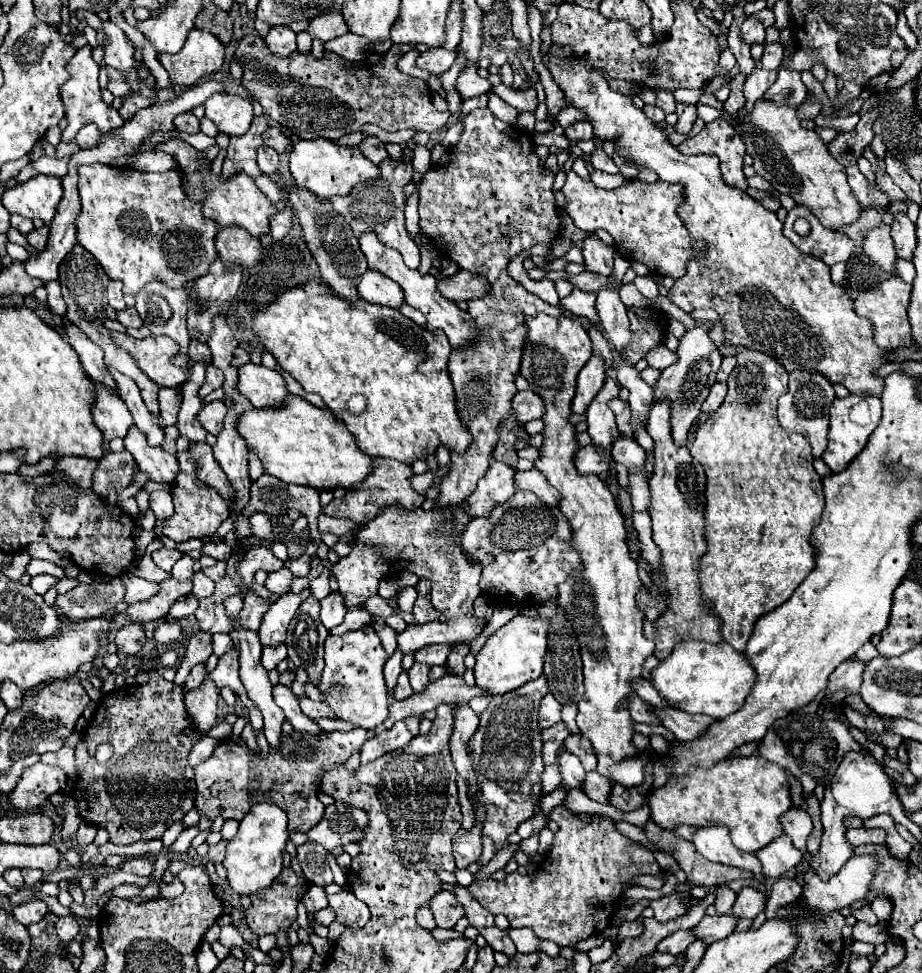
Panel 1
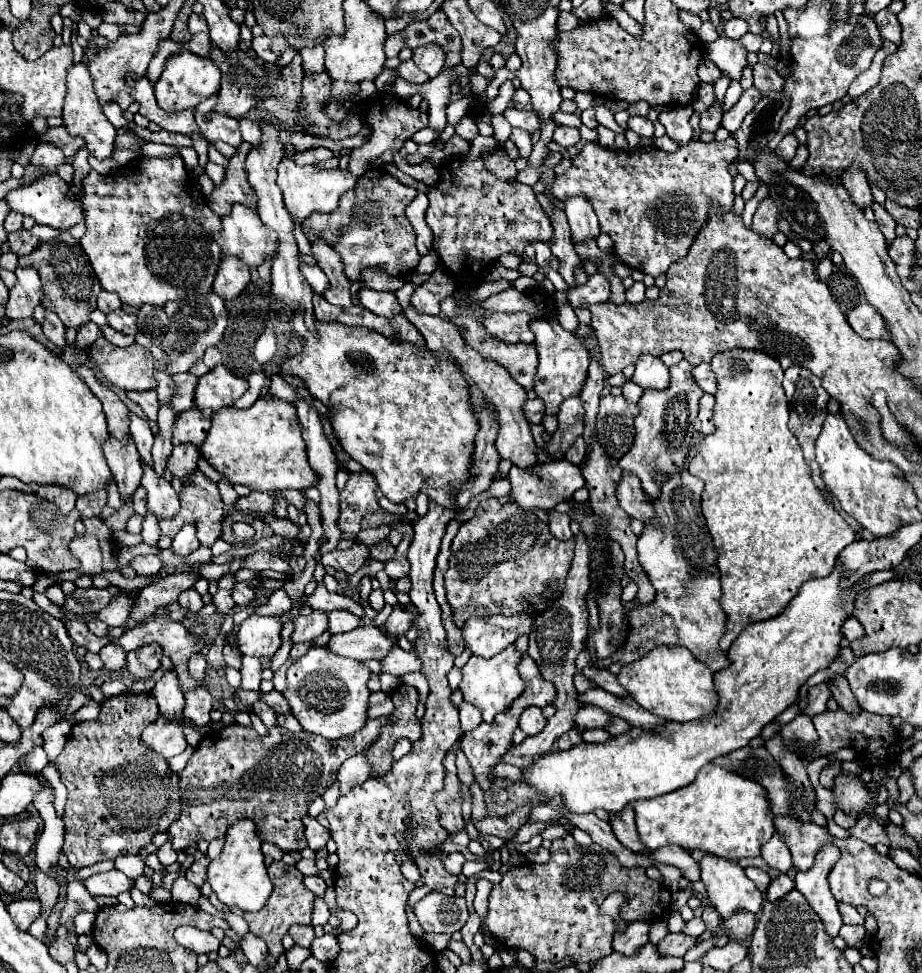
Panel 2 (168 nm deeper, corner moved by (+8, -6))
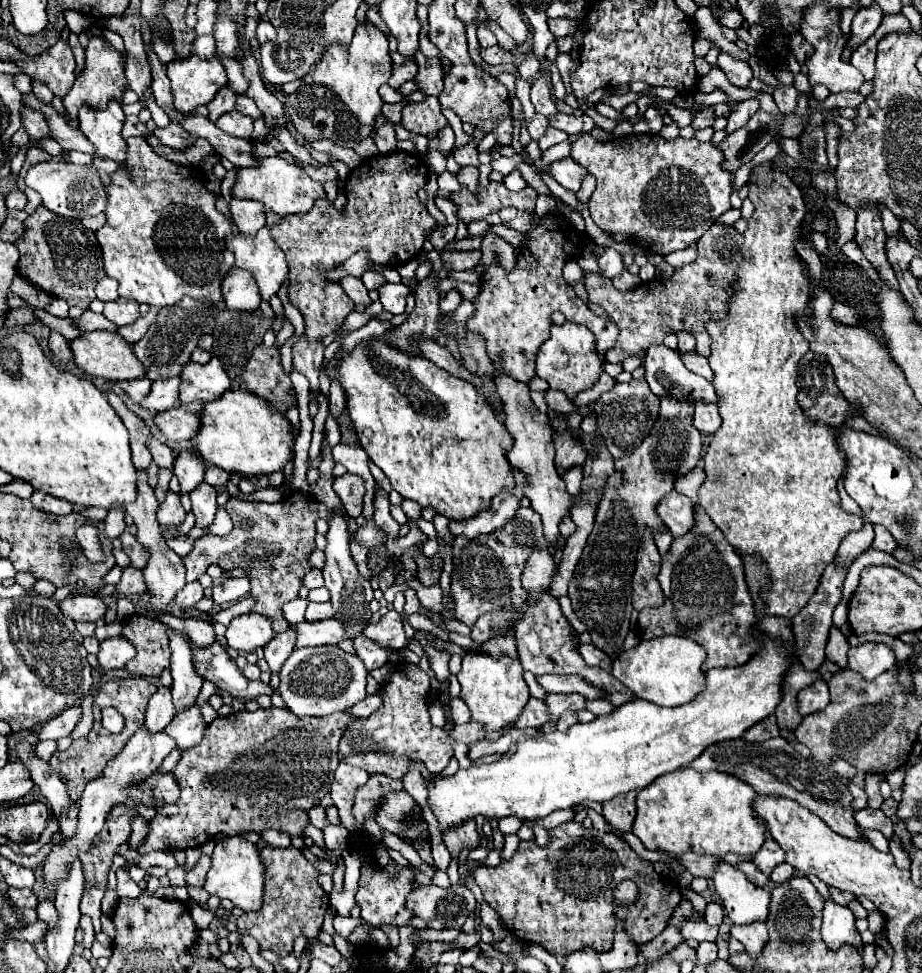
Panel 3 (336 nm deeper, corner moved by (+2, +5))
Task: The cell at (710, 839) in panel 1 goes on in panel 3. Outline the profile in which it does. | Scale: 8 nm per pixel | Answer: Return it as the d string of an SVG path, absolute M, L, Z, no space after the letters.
M718 862L714 866L712 882L722 898L726 914L734 924L750 924L756 920L766 920L770 892L750 882L738 866Z

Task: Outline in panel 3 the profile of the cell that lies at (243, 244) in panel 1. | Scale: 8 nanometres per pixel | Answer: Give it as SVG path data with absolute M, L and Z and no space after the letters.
M232 266L222 280L222 296L228 308L256 310L260 304L260 290L248 270Z

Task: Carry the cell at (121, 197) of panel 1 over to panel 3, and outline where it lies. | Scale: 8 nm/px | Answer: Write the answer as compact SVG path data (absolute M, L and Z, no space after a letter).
M130 138L127 140L126 164L110 178L110 184L106 186L106 224L96 230L96 238L102 248L104 270L110 278L118 280L120 296L158 308L180 302L184 294L214 302L222 300L220 282L234 264L234 254L224 246L232 226L216 210L216 194L206 188L204 170L170 162L158 156L144 138Z

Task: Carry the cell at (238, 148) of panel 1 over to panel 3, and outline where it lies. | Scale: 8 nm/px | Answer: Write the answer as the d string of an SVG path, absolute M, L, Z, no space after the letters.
M232 196L230 212L242 234L256 234L262 226L266 226L264 206L258 200L246 200L246 198Z

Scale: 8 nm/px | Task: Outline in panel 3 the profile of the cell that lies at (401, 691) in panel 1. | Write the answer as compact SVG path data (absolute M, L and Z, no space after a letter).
M380 692L364 698L358 706L354 706L354 710L350 710L350 714L358 716L358 718L368 718L370 714L374 714L378 710L378 706L382 706L382 694Z

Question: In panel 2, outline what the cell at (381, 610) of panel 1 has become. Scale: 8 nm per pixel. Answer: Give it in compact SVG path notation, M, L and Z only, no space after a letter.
M332 611L332 613L326 613L328 617L328 633L344 633L344 631L350 631L354 629L360 619L354 615L354 613L346 613L346 611Z

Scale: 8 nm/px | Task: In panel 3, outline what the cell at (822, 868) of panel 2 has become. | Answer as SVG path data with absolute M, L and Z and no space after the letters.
M810 874L808 880L816 886L816 890L824 898L824 922L822 922L822 938L824 938L824 942L834 950L838 946L842 946L842 944L860 946L862 940L860 940L860 934L858 934L858 930L854 926L854 914L850 912L850 908L836 904L830 898L828 886L820 878Z

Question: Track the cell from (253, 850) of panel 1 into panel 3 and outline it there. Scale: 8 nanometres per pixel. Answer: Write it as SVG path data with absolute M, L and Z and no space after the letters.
M232 836L224 838L216 844L212 854L212 864L206 876L204 888L208 894L216 894L218 898L228 898L234 902L234 906L242 908L244 912L260 910L262 908L262 892L266 882L266 866L262 866L260 850L256 844L248 842L244 836Z

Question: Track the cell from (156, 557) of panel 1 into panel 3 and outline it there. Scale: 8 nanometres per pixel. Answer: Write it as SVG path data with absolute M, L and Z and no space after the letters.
M124 530L122 536L120 536L120 540L122 540L122 550L124 550L124 552L130 556L130 560L132 560L132 566L144 568L146 562L150 560L150 552L136 540L134 534L130 534L130 530Z

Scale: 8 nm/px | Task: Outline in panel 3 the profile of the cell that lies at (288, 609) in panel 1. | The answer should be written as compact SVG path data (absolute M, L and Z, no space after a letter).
M254 612L236 616L226 630L228 646L240 652L254 652L266 646L272 638L274 638L274 630L270 618Z

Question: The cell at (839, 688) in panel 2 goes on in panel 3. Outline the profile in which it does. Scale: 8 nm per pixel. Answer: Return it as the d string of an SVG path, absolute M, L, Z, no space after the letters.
M832 626L828 644L826 644L826 658L834 662L838 668L848 668L848 650L850 650L850 644L846 636L838 628Z

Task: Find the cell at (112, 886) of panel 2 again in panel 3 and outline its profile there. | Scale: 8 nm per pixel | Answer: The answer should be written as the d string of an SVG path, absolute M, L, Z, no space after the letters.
M90 886L86 892L84 892L84 896L82 896L82 904L80 904L80 910L82 910L82 914L88 914L90 918L92 918L92 923L94 925L95 932L101 931L101 921L100 921L100 902L102 902L102 898L104 898L104 892L106 892L108 888L106 886Z

